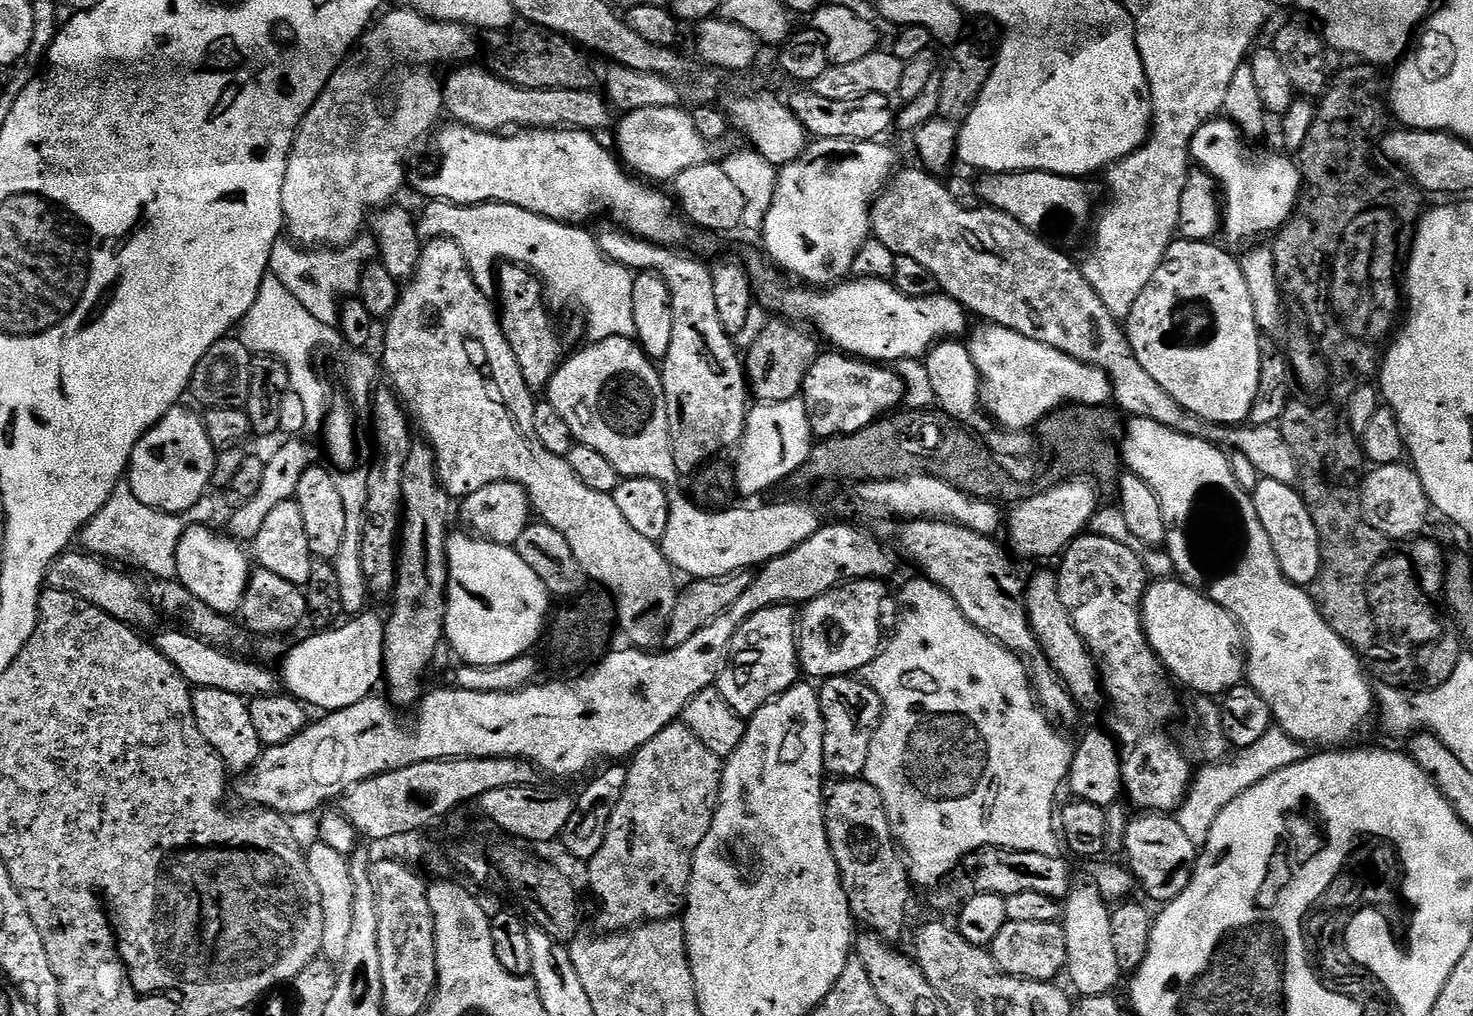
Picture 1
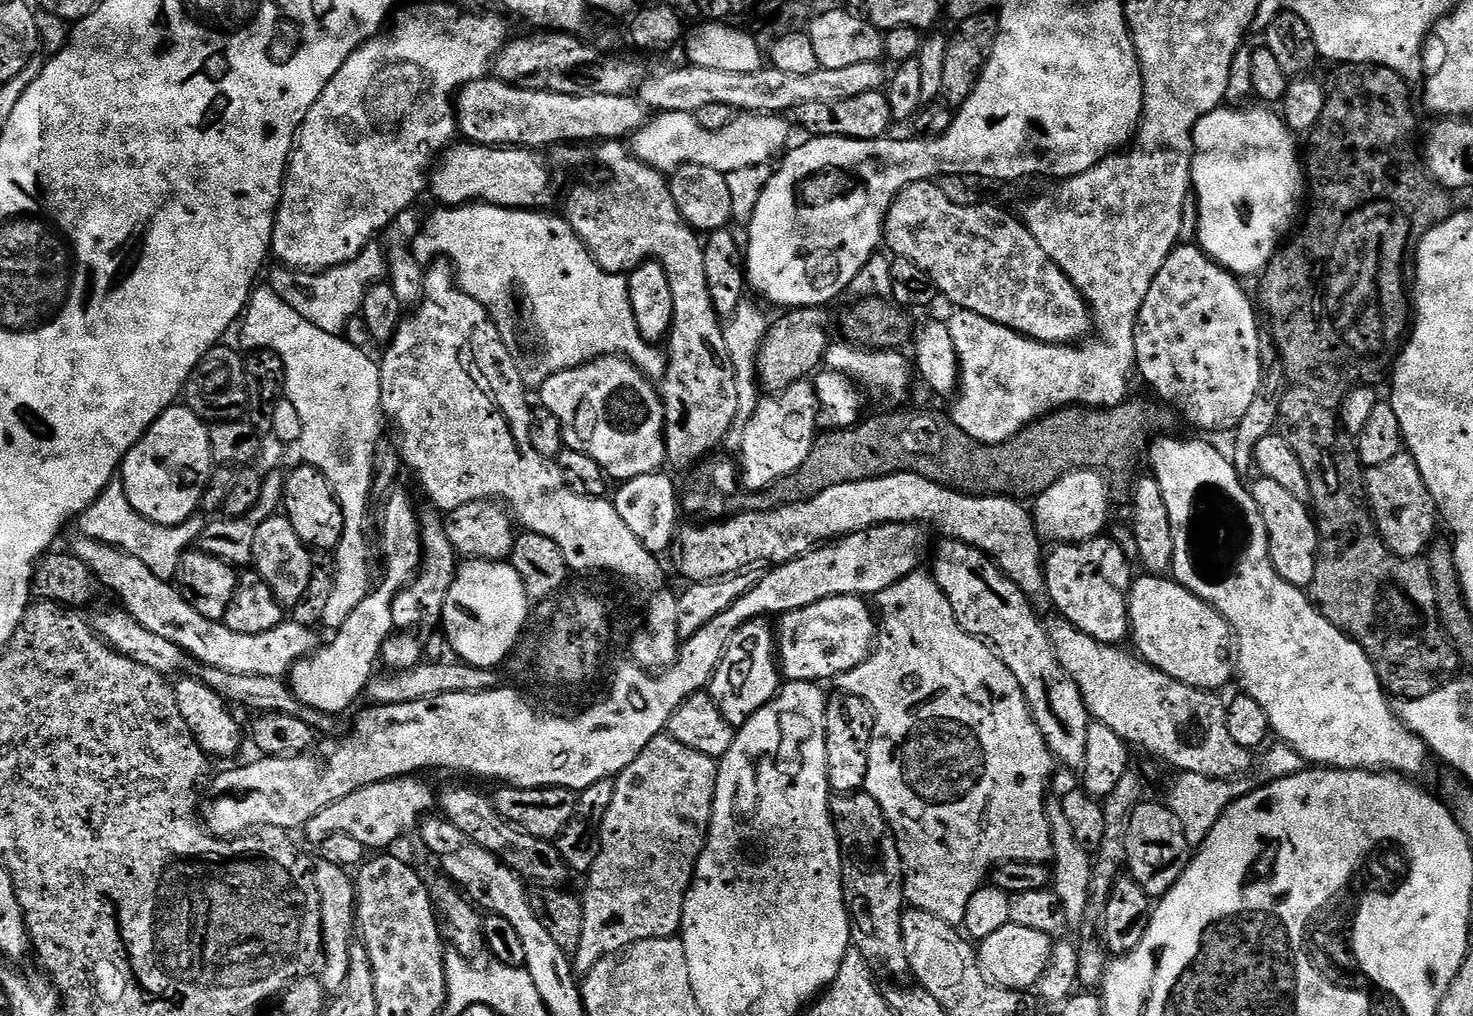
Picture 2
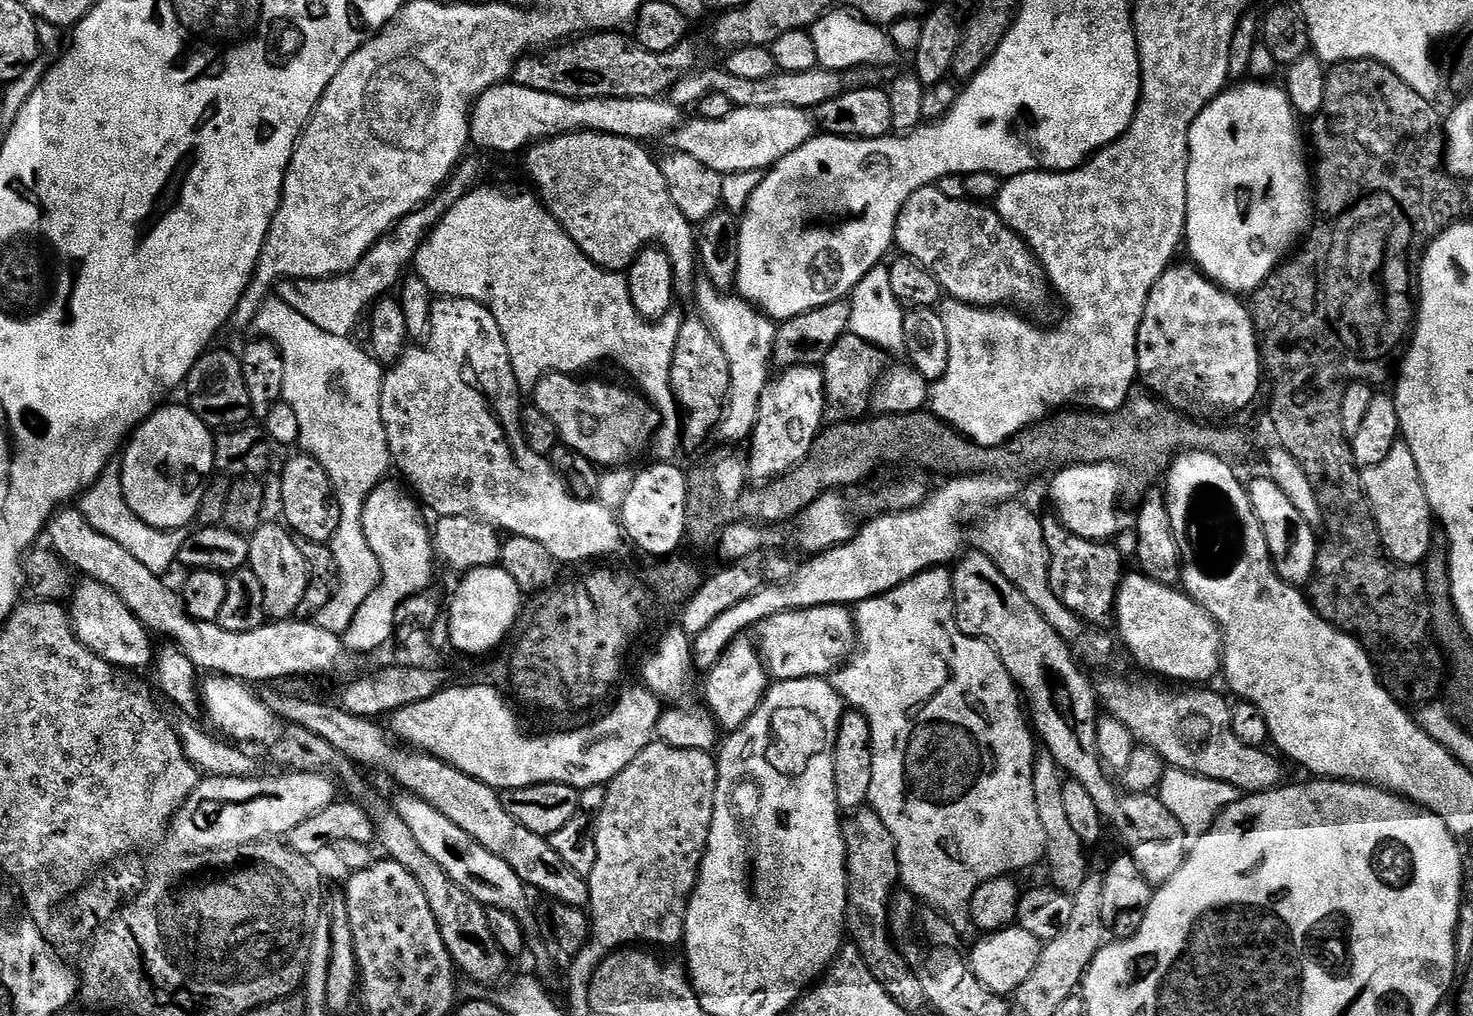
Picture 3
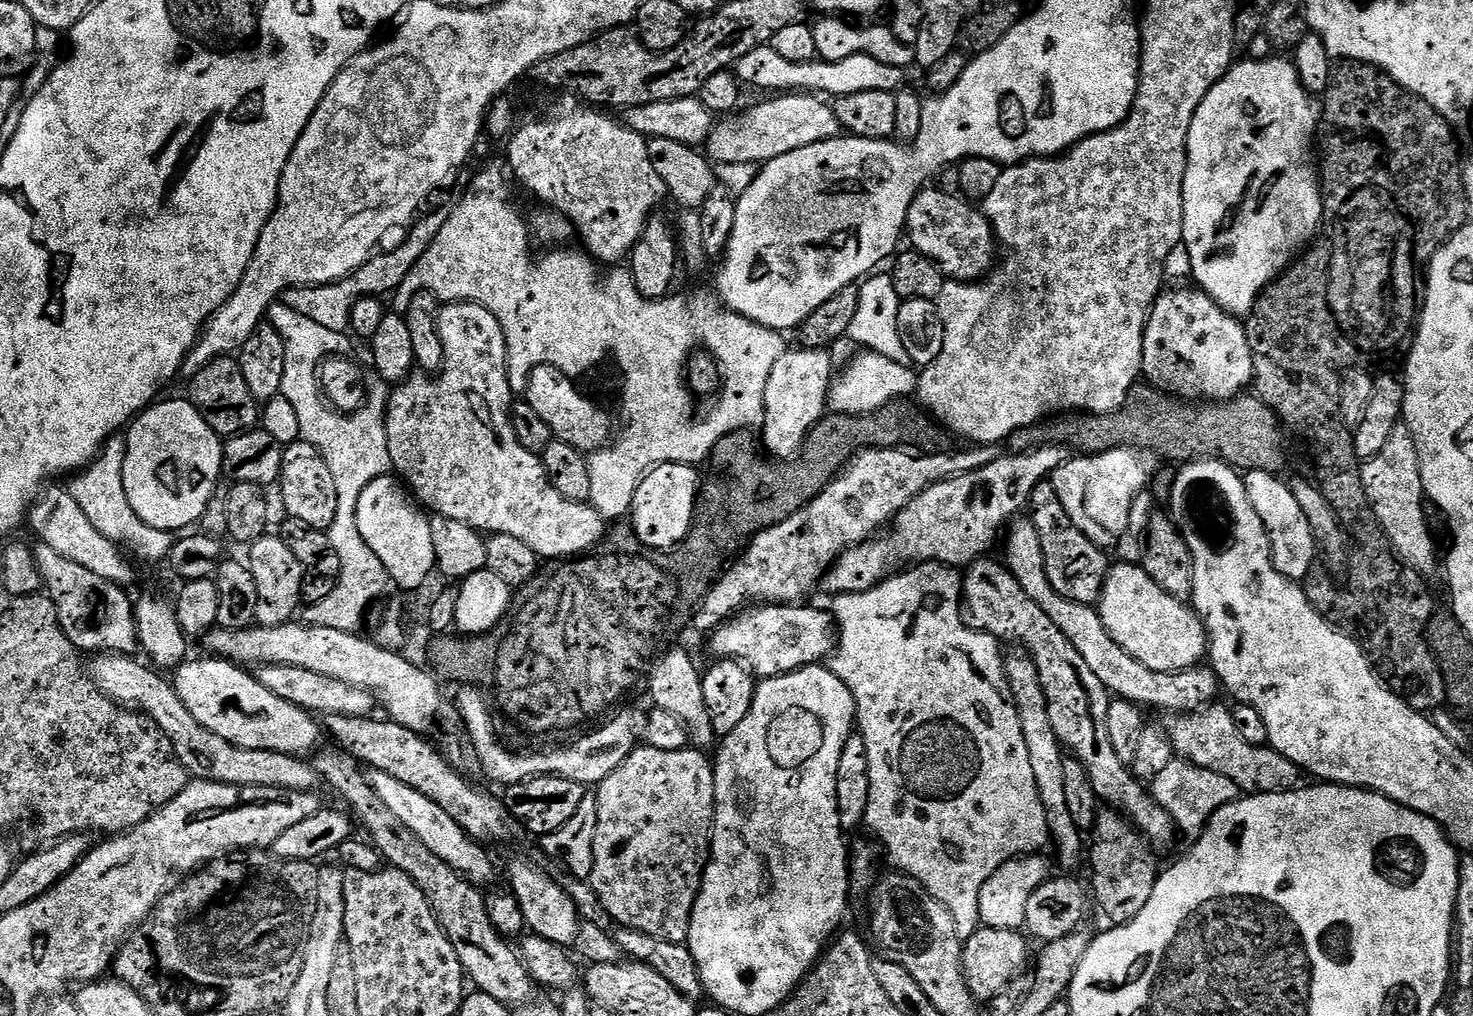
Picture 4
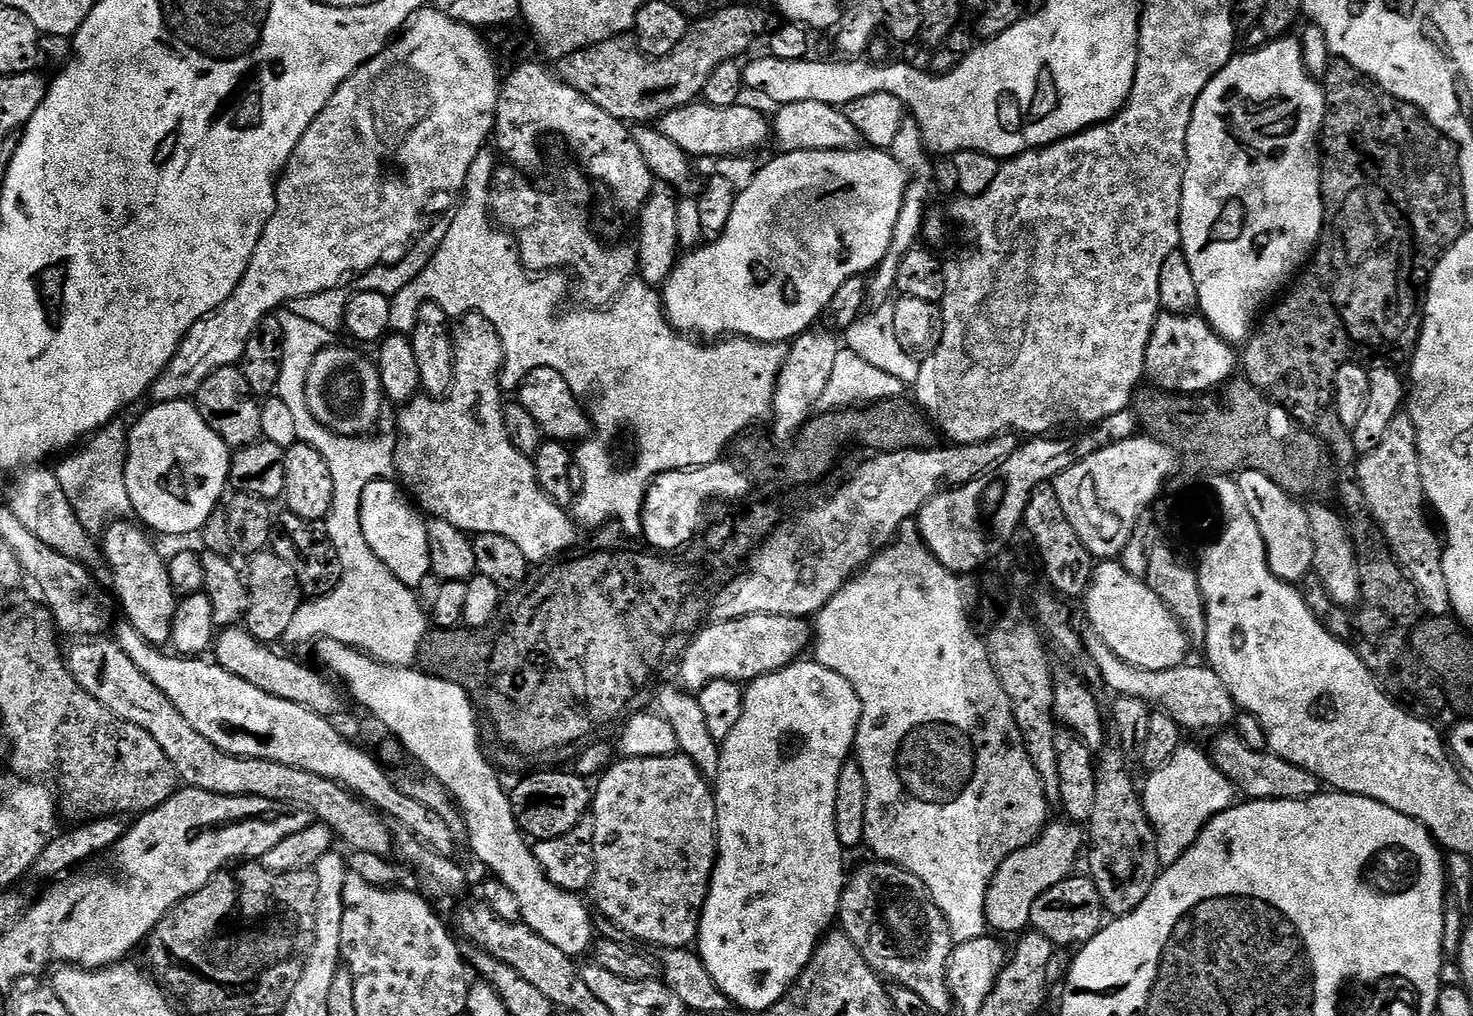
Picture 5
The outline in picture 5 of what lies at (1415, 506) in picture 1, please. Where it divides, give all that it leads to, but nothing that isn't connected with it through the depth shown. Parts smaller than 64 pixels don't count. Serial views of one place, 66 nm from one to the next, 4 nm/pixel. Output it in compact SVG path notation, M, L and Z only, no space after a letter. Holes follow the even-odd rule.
M1406 414L1396 416L1382 438L1382 446L1359 457L1359 468L1358 483L1364 491L1365 503L1367 507L1370 506L1373 512L1371 515L1384 533L1392 555L1399 560L1400 567L1408 573L1420 595L1423 611L1429 617L1449 615L1452 603L1450 586L1446 586L1446 574L1442 570L1444 550L1438 532L1436 537L1435 530L1428 525L1420 452L1416 448L1416 427L1412 419Z

